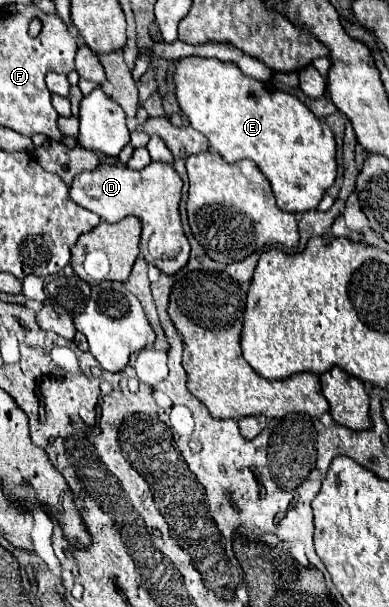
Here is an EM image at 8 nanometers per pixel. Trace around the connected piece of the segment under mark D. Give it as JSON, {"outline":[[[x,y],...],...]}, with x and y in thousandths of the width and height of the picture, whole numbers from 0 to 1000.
{"outline":[[[388,267],[368,280],[337,280],[332,273],[254,270],[234,283],[208,283],[177,306],[177,323],[203,339],[244,349],[270,366],[301,366],[321,356],[352,356],[368,369],[362,382],[362,422],[378,435],[404,438],[419,451],[450,451],[486,428],[486,399],[465,376],[460,329],[470,297],[445,273],[419,267]]]}

